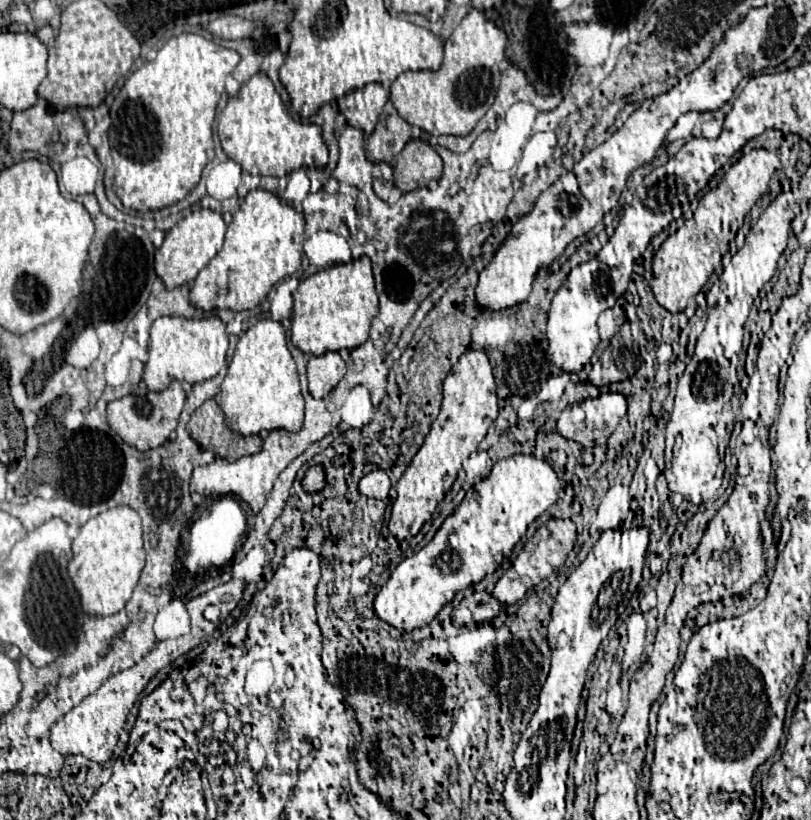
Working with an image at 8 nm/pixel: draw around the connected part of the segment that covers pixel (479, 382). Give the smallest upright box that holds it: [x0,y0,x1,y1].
[388,349,498,541]

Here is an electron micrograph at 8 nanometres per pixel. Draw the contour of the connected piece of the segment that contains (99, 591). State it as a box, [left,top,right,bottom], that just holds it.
[68,505,146,617]

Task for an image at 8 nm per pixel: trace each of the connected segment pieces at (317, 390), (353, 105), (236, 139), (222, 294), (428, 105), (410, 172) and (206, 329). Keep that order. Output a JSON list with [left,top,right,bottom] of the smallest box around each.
[[308,351,346,399],[340,83,388,137],[218,73,328,177],[190,191,304,311],[390,9,506,135],[394,139,442,191],[144,317,228,391]]

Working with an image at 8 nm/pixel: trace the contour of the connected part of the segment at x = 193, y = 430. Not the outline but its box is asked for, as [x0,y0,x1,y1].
[188,399,262,461]

